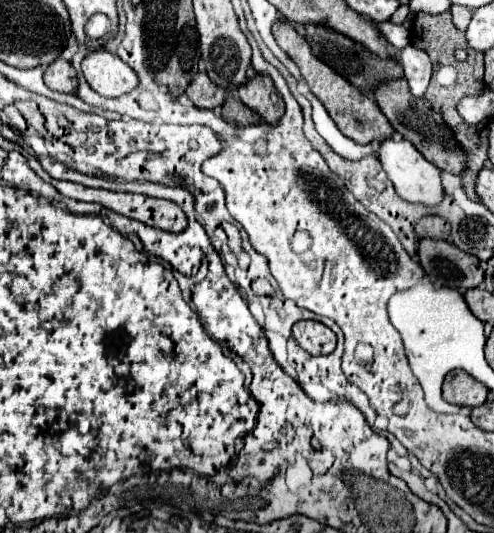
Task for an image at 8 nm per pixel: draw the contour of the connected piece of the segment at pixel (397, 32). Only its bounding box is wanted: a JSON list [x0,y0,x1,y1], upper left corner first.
[374,21,410,49]

